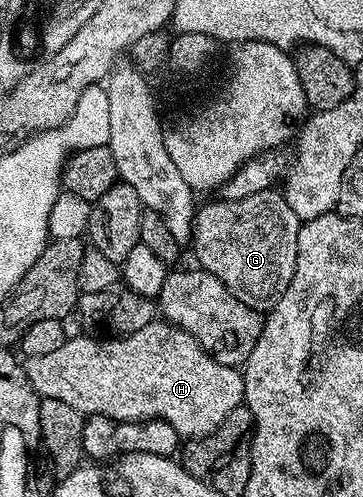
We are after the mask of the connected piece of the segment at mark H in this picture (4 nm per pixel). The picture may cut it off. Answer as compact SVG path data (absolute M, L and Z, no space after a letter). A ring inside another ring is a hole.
M162 319L150 321L145 327L130 330L126 335L123 335L127 337L119 337L116 341L98 341L95 337L87 336L68 337L67 341L61 347L57 347L57 351L53 351L49 355L37 355L36 357L26 358L25 368L27 378L40 398L61 399L61 403L69 403L69 407L73 407L78 413L84 415L105 415L114 421L164 421L165 423L169 423L173 427L173 431L177 431L180 438L183 439L198 439L209 436L213 431L217 431L217 427L221 427L223 420L232 411L243 405L242 372L238 368L224 365L223 362L215 360L184 329L178 329L170 321L164 321Z

